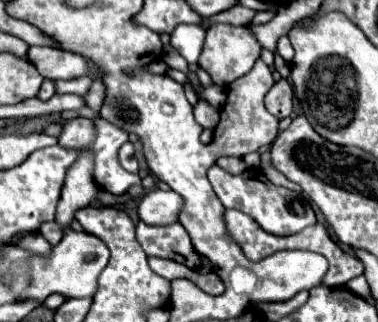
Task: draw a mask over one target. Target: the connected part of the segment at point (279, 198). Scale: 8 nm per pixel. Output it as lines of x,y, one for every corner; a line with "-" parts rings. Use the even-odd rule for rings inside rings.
212,165
208,169
208,179
210,179
218,199
222,201
222,205
226,209
238,209
238,211
250,215
268,233
290,235
290,233
298,233
304,227
316,223
314,209
304,195
290,191
290,189
284,189
284,187
276,187
274,183
270,183
266,179
266,175
262,171
250,169
250,171
244,171
240,175
232,175
232,173
224,171
222,167

